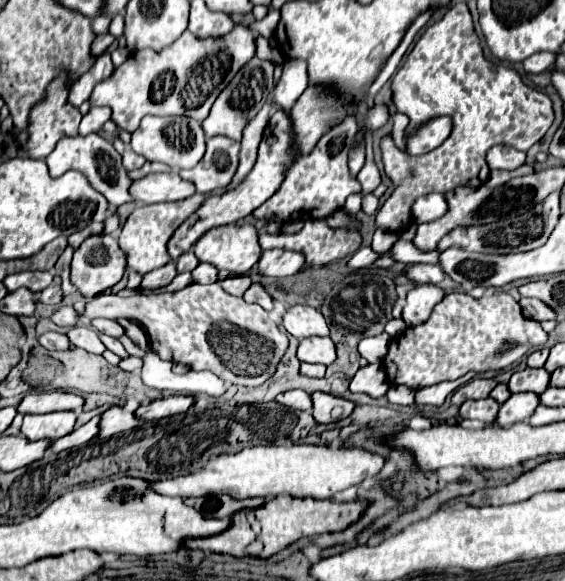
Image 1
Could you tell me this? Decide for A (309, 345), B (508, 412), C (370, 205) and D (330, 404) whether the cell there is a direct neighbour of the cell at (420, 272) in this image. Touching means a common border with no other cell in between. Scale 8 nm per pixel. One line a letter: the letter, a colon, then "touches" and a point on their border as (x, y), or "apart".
A: apart
B: apart
C: apart
D: apart

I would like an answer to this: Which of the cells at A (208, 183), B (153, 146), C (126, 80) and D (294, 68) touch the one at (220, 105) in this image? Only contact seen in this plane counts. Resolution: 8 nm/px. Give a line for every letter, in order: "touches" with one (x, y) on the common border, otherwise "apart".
A: touches (224, 136)
B: touches (203, 130)
C: touches (225, 87)
D: touches (271, 93)

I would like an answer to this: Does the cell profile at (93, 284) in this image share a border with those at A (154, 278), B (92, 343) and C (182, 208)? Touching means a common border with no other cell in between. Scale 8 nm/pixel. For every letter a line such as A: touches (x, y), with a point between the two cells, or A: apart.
A: apart
B: apart
C: touches (122, 249)

